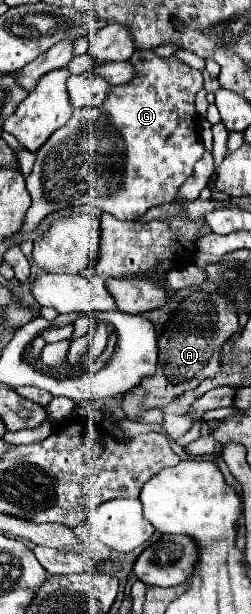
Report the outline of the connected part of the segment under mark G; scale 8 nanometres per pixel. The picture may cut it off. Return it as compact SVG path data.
M136 50L130 60L136 70L136 78L132 78L132 82L112 86L104 104L98 108L74 110L68 124L58 128L36 152L34 170L26 178L32 206L28 208L22 226L24 232L32 232L44 216L78 204L98 208L118 220L138 220L148 208L170 202L184 180L192 176L194 164L204 154L204 146L196 134L196 128L200 130L200 116L194 108L194 96L202 90L202 72L190 68L176 56L160 58L152 50Z

